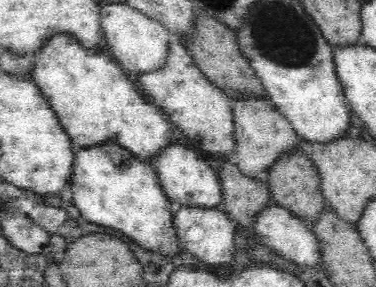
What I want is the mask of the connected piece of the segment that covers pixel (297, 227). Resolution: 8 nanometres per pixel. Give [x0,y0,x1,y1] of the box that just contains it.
[252,203,320,268]

